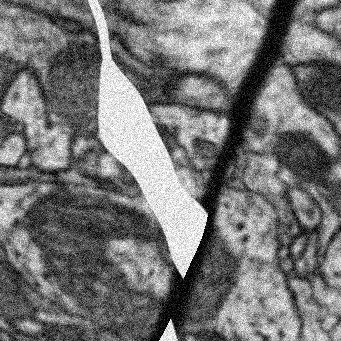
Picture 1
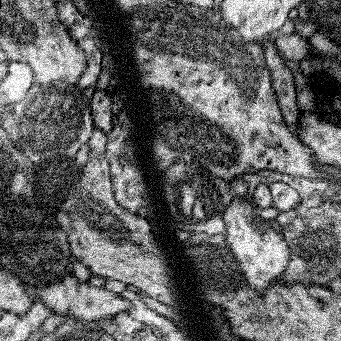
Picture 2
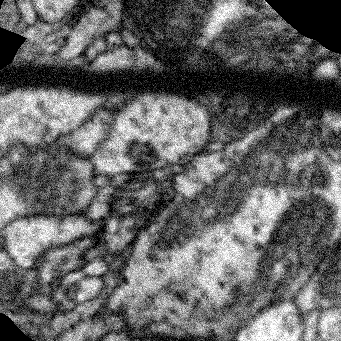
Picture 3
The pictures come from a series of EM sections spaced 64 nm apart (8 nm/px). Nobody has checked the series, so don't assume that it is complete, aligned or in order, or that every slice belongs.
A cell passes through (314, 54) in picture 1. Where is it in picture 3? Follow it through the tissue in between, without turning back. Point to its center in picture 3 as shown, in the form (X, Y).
(108, 13)

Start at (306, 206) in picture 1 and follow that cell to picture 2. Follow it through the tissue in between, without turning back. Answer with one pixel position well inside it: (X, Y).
(100, 104)

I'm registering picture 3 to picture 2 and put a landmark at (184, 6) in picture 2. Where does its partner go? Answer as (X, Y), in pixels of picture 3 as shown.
(312, 271)

